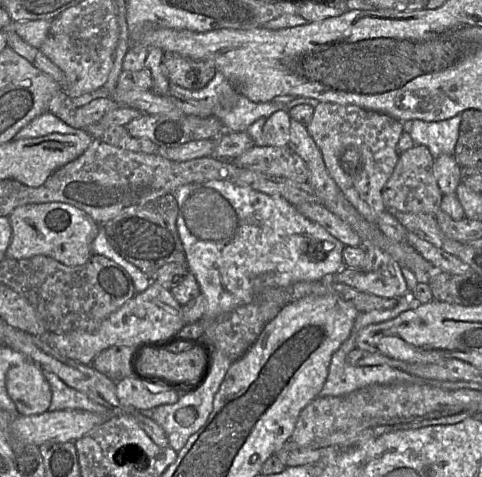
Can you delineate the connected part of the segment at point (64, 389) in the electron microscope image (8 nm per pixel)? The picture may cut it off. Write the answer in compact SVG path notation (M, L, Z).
M45 369L42 370L47 382L50 385L52 394L49 406L50 411L84 410L103 416L111 416L111 413L113 413L106 407L92 401L84 393L66 385L53 372Z

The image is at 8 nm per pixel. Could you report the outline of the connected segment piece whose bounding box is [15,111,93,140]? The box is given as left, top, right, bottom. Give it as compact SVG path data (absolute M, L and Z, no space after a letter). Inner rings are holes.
M50 111L33 119L15 136L15 139L37 138L52 133L74 134L83 140L93 139L93 136L91 136L85 129L73 128L67 125Z

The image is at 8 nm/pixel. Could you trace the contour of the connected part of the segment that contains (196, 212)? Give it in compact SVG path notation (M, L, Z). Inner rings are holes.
M220 180L186 184L172 195L178 206L176 226L185 251L186 266L195 276L206 299L203 320L262 300L263 291L332 277L344 267L345 245L322 226L304 217L282 197Z

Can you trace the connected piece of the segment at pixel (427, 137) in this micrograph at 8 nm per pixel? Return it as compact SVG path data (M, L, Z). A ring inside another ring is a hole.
M461 115L435 122L426 122L423 120L414 119L403 122L403 132L405 131L409 133L415 144L426 146L435 159L443 154L454 154L455 145L459 135L460 123Z

